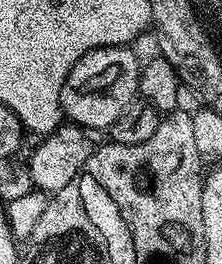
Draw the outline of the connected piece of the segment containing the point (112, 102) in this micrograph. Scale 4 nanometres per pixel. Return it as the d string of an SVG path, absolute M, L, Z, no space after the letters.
M109 45L106 49L92 49L87 55L71 67L67 79L61 88L61 112L72 124L86 131L92 129L108 130L109 126L127 111L127 107L139 94L139 75L142 62L132 53L132 48Z

